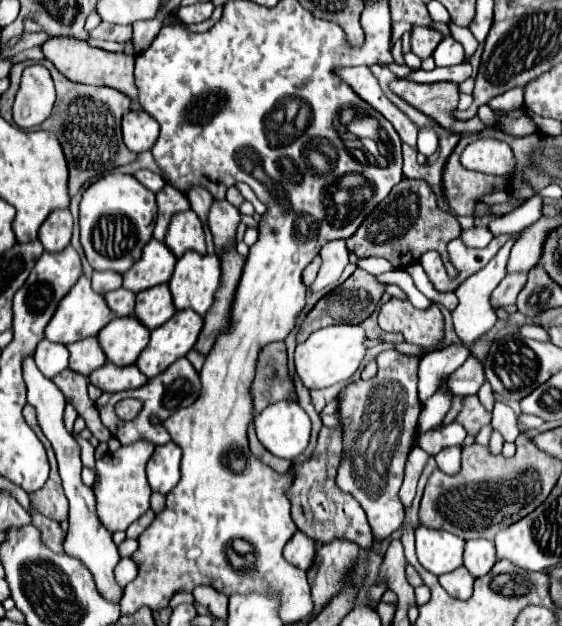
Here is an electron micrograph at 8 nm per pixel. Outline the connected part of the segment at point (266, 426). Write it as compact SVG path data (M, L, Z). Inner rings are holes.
M296 402L270 404L254 418L254 424L258 440L278 458L294 460L310 442L310 418Z

